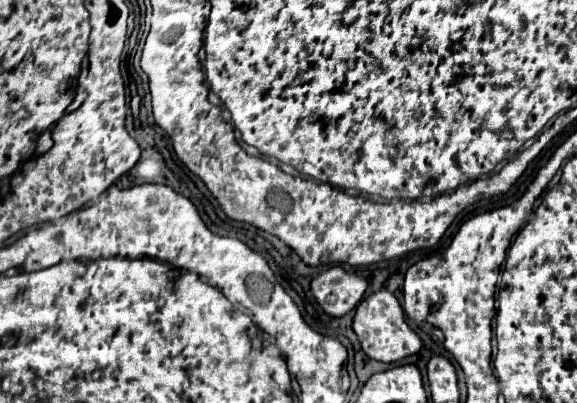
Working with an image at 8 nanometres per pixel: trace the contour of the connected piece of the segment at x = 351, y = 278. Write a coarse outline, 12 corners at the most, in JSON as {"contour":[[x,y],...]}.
{"contour":[[337,265],[312,280],[312,294],[330,316],[344,316],[368,282]]}

